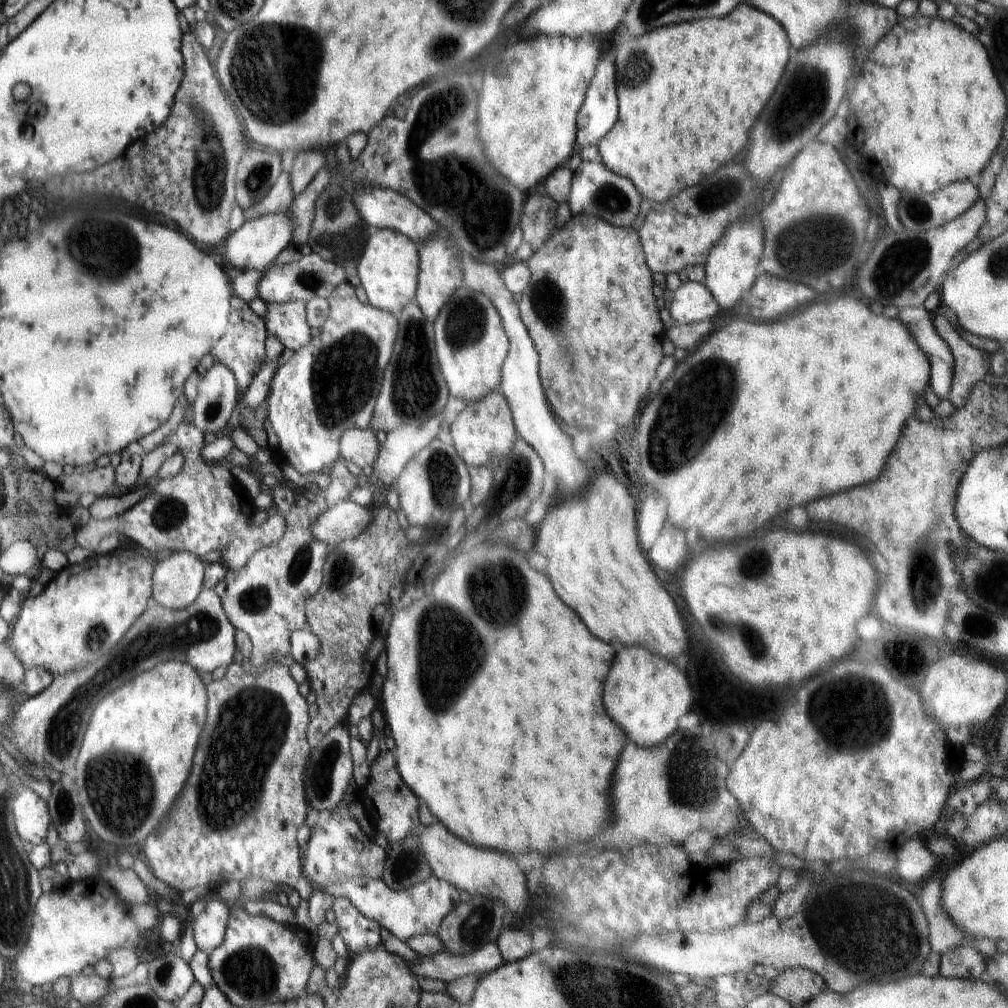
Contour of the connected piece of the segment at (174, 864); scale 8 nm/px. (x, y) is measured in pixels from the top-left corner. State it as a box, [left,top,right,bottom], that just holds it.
[142,661,315,902]

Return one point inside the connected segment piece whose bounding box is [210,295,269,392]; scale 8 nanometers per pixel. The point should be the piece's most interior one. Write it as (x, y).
(241, 348)

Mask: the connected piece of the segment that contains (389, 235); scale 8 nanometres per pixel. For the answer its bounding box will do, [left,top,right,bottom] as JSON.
[358,229,418,319]

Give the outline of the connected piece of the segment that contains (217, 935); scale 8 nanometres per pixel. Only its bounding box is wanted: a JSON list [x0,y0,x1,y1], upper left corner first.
[189,896,230,954]

